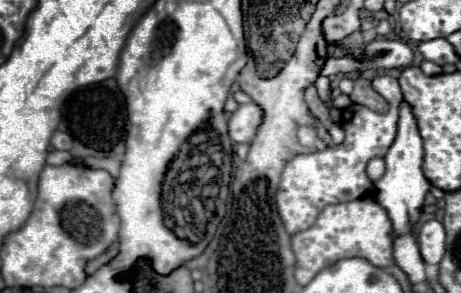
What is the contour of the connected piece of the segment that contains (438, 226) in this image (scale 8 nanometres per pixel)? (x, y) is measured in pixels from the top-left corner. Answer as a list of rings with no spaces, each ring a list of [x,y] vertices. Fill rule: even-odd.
[[[427,220],[419,230],[419,250],[427,264],[439,264],[445,254],[445,228],[439,220]]]

